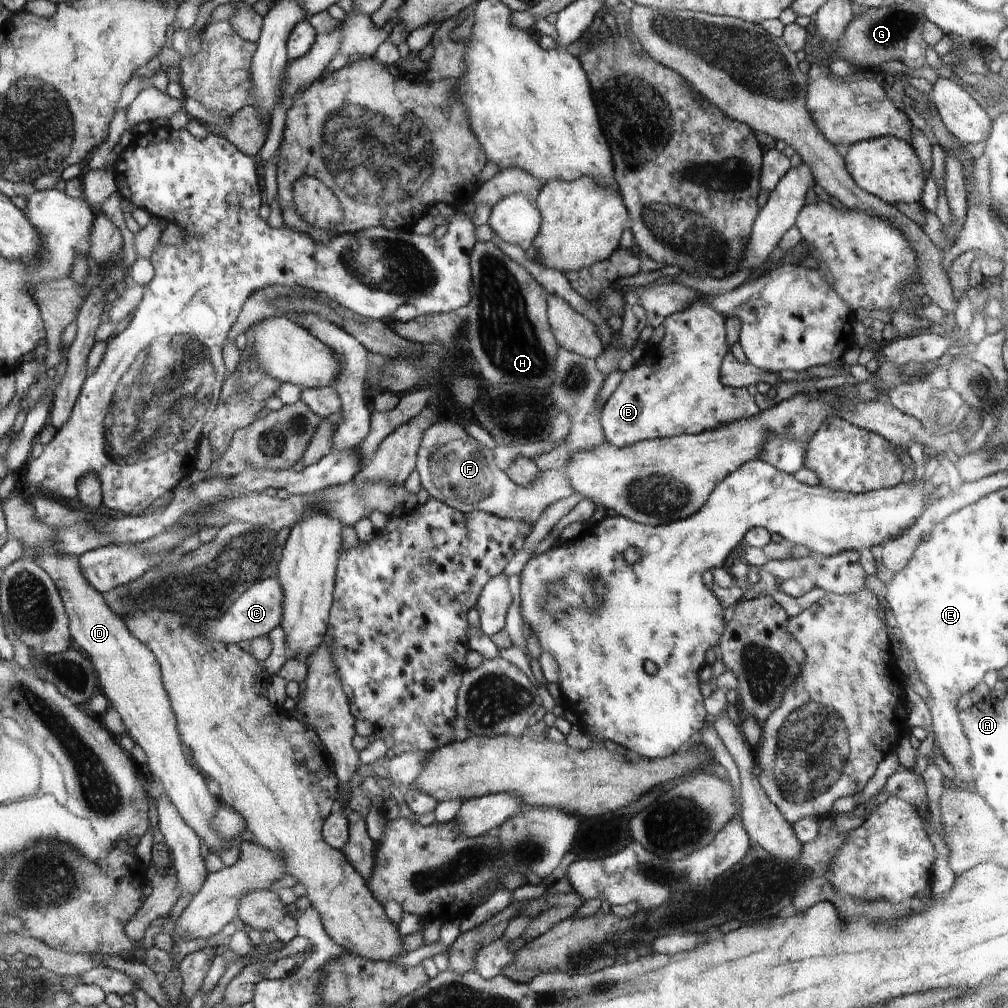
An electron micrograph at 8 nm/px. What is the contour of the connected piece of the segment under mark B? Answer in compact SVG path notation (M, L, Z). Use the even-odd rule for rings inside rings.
M698 302L698 304L694 304L694 306L690 306L690 308L686 310L670 314L670 316L664 318L662 324L664 324L665 327L665 335L660 345L655 349L654 360L648 362L648 364L644 364L642 360L634 364L631 370L626 370L626 372L623 373L620 384L602 407L603 433L606 434L608 442L617 448L623 448L624 446L632 446L632 444L636 444L636 442L640 442L640 440L662 439L677 435L696 435L702 432L715 431L718 426L740 423L743 420L754 420L754 400L752 400L752 396L750 396L751 393L748 392L746 388L732 388L727 385L722 386L720 380L718 380L718 376L721 376L718 364L723 364L722 358L725 358L724 354L730 350L728 344L726 344L724 316L716 312L708 302Z

